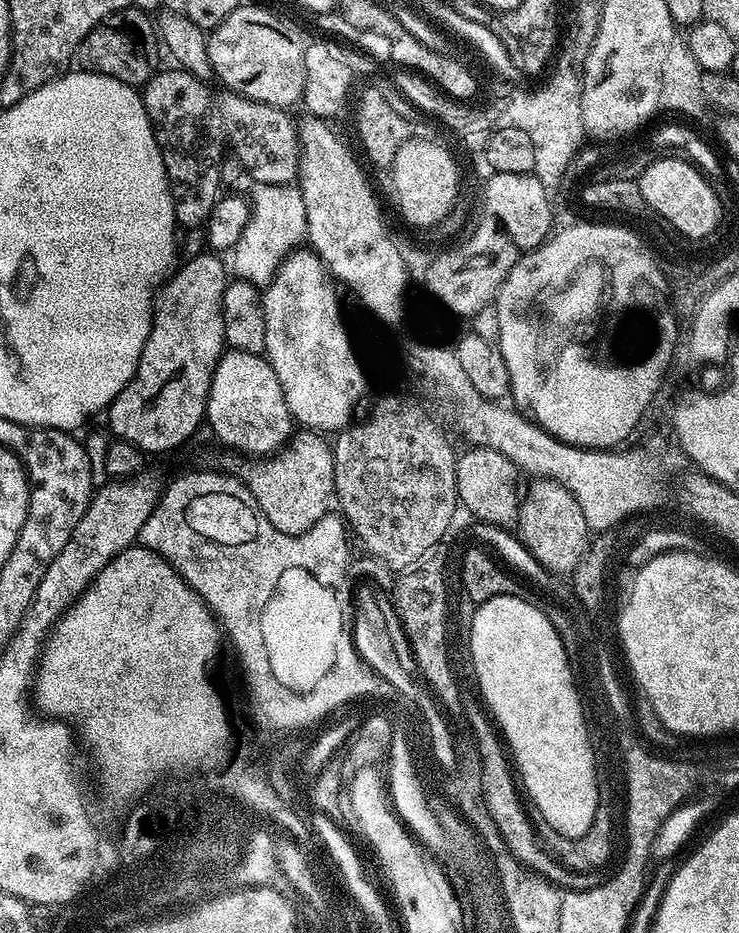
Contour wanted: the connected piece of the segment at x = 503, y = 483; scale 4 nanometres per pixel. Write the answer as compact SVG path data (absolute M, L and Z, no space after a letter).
M475 446L460 452L456 457L456 495L459 503L470 510L473 521L511 529L520 515L521 489L516 489L518 469L506 454Z

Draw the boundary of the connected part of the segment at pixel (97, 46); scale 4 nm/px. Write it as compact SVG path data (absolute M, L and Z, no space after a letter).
M129 6L121 12L110 14L97 28L90 30L90 34L86 34L86 38L80 43L75 59L80 60L79 67L83 71L118 78L124 84L143 86L154 75L151 36L153 40L154 24L149 13Z

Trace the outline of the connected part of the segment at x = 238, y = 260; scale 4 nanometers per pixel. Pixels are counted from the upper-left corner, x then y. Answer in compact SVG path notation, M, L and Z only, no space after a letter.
M254 182L248 192L249 217L232 249L235 275L257 286L267 285L276 275L285 257L303 241L307 233L305 200L299 187L287 184Z

